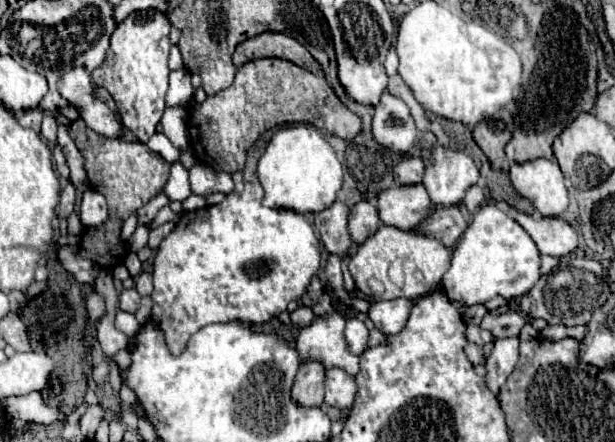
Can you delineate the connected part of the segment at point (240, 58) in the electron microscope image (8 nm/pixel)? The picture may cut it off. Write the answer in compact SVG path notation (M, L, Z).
M267 31L267 33L255 35L255 37L239 43L233 53L233 63L235 63L235 67L241 67L243 63L253 61L253 59L261 59L261 57L287 59L311 73L321 71L319 63L311 57L311 53L299 41L295 41L293 37L289 37L285 33Z

